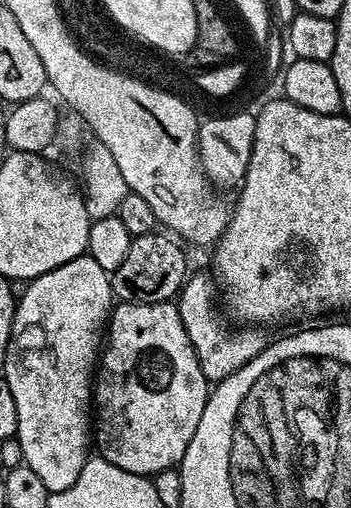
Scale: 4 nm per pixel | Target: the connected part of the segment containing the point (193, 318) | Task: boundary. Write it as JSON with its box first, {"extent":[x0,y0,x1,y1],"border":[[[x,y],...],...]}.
{"extent":[176,273,268,384],"border":[[[191,273],[176,295],[176,305],[207,383],[217,384],[244,368],[244,364],[251,362],[268,345],[268,337],[266,338],[267,331],[262,328],[226,330],[226,322],[222,319],[223,311],[214,307],[215,279],[207,274]]]}

